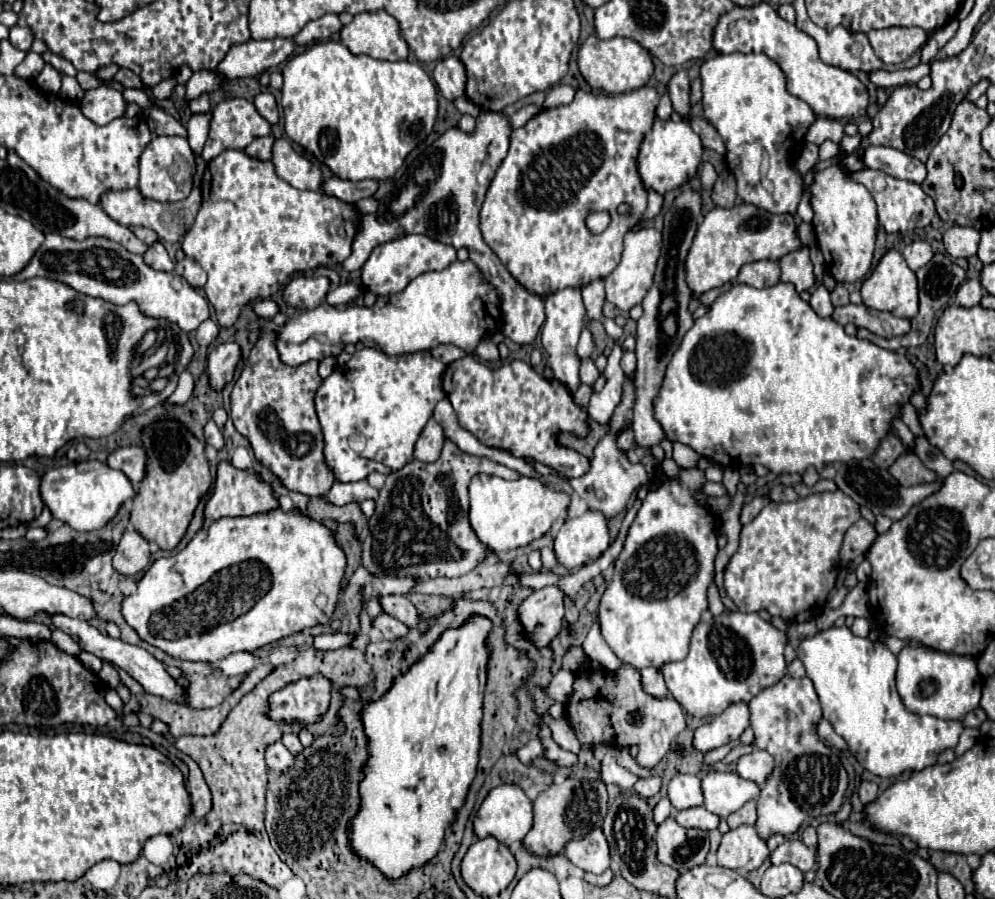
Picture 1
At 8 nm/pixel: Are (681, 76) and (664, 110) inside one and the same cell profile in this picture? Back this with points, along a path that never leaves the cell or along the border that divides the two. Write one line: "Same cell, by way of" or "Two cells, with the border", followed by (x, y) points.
Two cells, with the border (668, 85), (674, 115)

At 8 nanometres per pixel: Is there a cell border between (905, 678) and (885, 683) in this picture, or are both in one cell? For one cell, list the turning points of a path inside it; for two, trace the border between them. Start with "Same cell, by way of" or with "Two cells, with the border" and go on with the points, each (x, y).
Two cells, with the border (897, 656), (896, 689), (904, 707), (910, 713), (915, 713), (916, 715), (933, 715), (938, 717), (938, 719), (961, 721)

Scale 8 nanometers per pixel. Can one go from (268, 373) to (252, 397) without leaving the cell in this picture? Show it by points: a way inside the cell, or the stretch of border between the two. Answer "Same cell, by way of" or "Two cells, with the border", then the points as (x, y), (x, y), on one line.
Same cell, by way of (255, 377)

